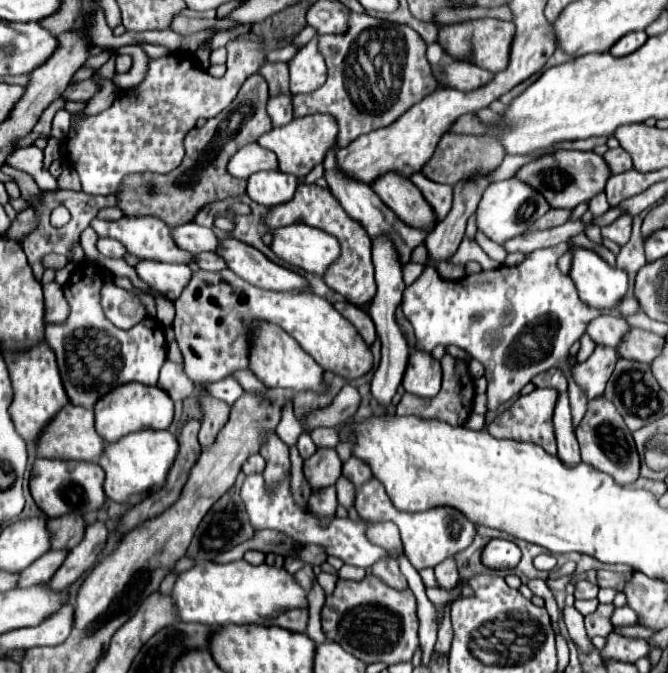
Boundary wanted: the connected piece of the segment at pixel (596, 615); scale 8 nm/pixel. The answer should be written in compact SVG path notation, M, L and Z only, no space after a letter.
M600 603L594 613L590 613L590 615L584 617L588 637L594 637L594 635L606 637L606 635L614 629L614 625L612 625L612 621L610 621L614 609L616 609L616 607L614 607L612 603L608 603L608 605L602 605L602 603Z

